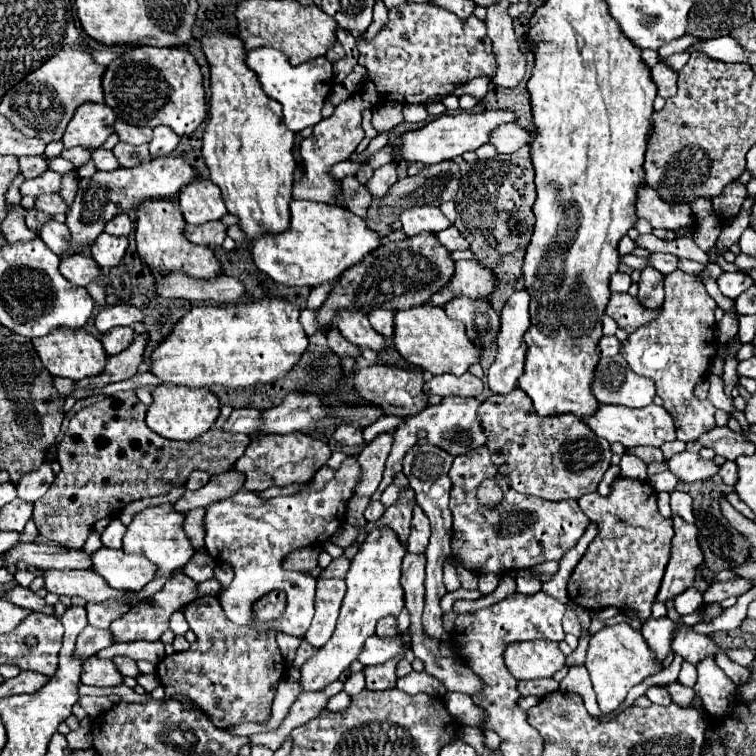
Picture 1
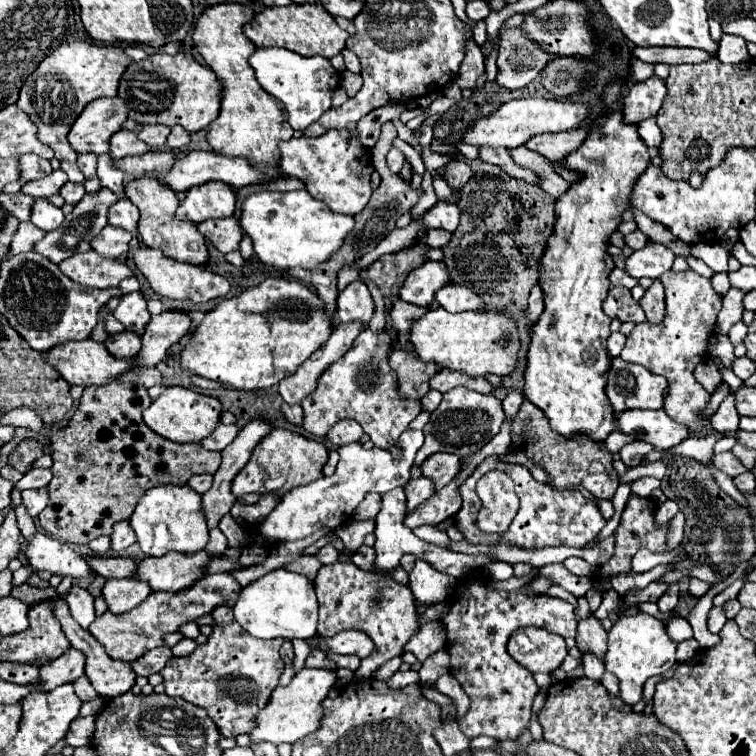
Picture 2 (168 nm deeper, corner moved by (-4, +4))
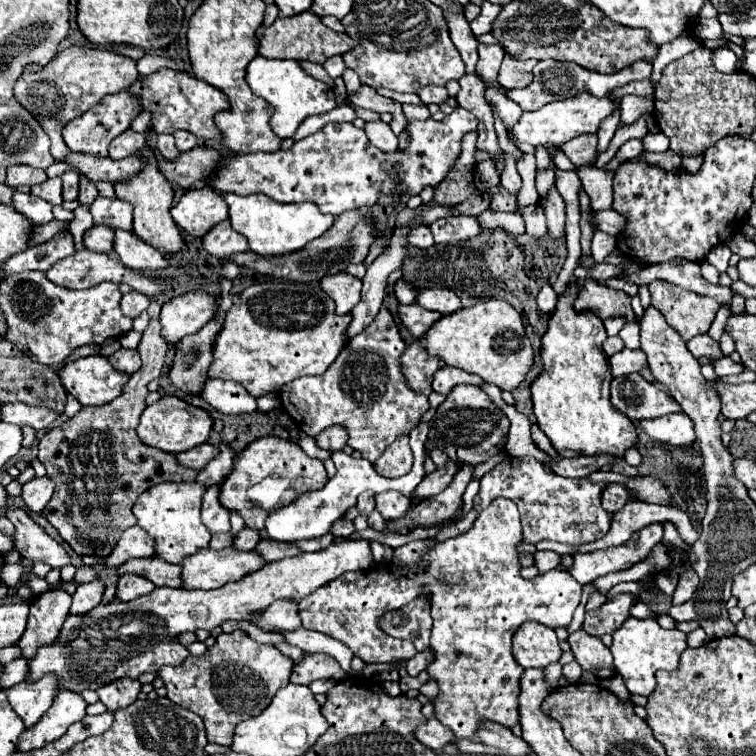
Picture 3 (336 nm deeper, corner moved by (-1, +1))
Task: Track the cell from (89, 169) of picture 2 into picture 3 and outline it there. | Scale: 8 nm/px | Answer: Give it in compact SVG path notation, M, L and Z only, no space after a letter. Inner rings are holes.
M80 173L80 203L90 205L96 197L98 197L98 189L96 189L96 185L94 185L88 177L84 177L84 175Z

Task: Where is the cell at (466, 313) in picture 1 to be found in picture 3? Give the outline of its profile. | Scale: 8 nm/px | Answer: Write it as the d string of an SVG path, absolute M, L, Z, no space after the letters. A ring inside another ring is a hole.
M424 289L418 293L418 303L430 311L438 311L442 315L450 315L462 309L460 297L450 289Z

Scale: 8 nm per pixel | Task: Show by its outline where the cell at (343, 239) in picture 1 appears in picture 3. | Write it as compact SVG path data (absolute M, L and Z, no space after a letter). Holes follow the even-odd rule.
M224 193L224 199L230 207L232 227L248 239L248 245L258 255L286 255L300 251L310 241L324 235L332 225L334 217L320 213L318 205L310 203L278 203L266 195L236 195Z

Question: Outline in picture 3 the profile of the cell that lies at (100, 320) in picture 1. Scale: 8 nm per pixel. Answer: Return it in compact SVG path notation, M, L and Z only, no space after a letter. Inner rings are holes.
M130 291L130 293L122 295L122 301L120 301L120 309L128 319L136 319L148 305L150 305L148 297L138 291Z

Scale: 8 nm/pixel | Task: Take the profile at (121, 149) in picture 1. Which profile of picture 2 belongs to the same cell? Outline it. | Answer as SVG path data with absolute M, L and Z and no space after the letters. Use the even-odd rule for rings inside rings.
M119 130L111 138L111 156L113 158L125 158L135 154L145 154L149 146L137 138L137 132L131 130Z

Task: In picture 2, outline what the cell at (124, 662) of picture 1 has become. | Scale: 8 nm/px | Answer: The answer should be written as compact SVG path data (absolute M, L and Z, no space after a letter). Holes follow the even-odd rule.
M161 646L161 648L155 648L151 652L147 652L141 660L137 658L137 662L133 662L133 670L139 674L139 676L151 676L155 672L159 672L163 668L163 664L171 658L171 648L169 646Z

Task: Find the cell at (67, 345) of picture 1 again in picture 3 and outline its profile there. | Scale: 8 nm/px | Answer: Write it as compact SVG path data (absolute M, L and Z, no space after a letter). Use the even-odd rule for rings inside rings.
M102 355L80 357L58 369L62 385L82 405L104 405L116 399L126 385L126 373L114 369Z

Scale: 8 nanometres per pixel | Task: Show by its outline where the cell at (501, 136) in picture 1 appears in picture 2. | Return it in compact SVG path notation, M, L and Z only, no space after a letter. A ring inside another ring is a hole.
M583 126L569 132L559 132L559 134L539 134L527 142L527 148L543 154L549 160L561 160L569 156L573 150L577 150L581 142L585 142L585 138L589 136L589 130L591 126Z

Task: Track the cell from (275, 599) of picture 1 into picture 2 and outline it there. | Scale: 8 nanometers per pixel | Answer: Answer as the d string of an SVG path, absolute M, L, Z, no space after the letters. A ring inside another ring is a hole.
M227 606L215 608L211 616L215 618L215 626L207 644L197 646L195 652L185 658L171 658L159 674L163 676L165 694L201 706L217 724L223 738L235 738L255 726L257 712L267 706L273 688L279 684L283 672L279 648L285 640L253 638L237 624L233 610Z

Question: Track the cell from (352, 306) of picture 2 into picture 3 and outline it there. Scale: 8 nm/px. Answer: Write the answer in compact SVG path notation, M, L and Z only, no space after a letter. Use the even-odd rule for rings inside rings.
M338 273L334 277L324 277L320 281L324 293L334 299L336 303L336 313L338 315L348 315L352 307L360 301L360 289L362 283L352 277L350 273Z

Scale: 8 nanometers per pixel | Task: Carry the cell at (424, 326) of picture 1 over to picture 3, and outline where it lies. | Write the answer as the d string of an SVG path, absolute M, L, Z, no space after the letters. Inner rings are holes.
M490 299L486 303L460 309L440 317L424 335L424 349L432 357L440 357L446 365L480 375L486 383L512 391L518 387L532 367L534 351L526 337L520 313L506 301Z

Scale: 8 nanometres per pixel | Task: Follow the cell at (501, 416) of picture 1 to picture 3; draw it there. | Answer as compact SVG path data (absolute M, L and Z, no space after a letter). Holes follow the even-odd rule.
M608 483L604 487L604 491L602 491L600 501L602 501L602 507L608 513L616 513L616 511L620 511L628 503L628 491L620 483Z

